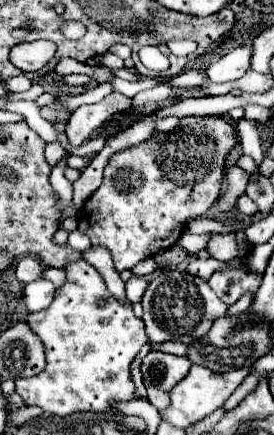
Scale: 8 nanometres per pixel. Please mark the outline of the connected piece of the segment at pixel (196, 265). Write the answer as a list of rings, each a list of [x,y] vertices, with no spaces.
[[[191,259],[189,261],[189,265],[187,265],[187,271],[189,273],[195,273],[197,277],[201,277],[201,279],[209,279],[213,273],[217,273],[217,271],[221,271],[221,269],[225,269],[229,263],[223,263],[223,261],[217,261],[217,259]]]

